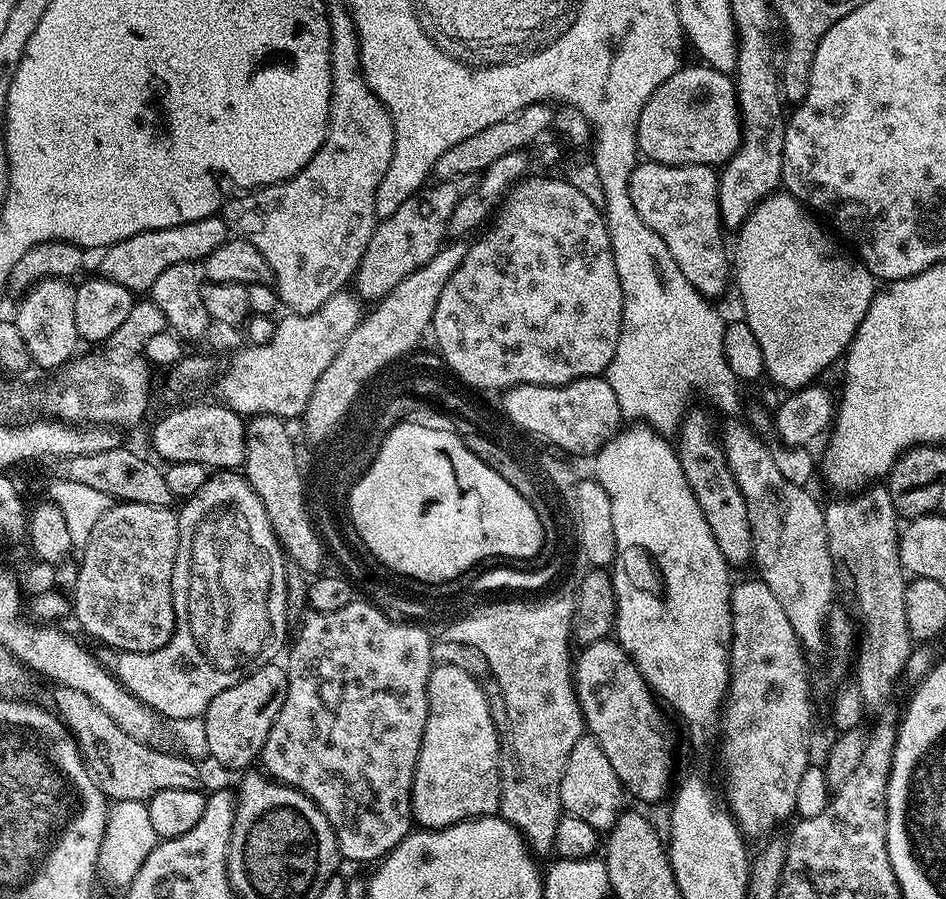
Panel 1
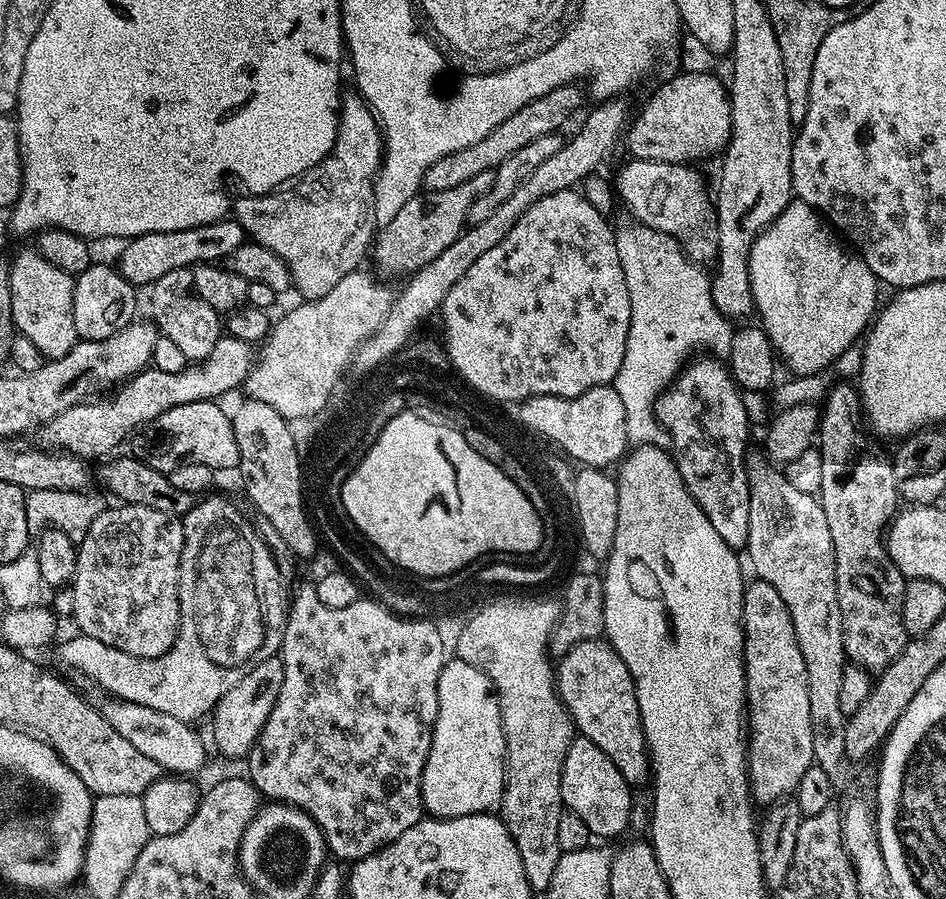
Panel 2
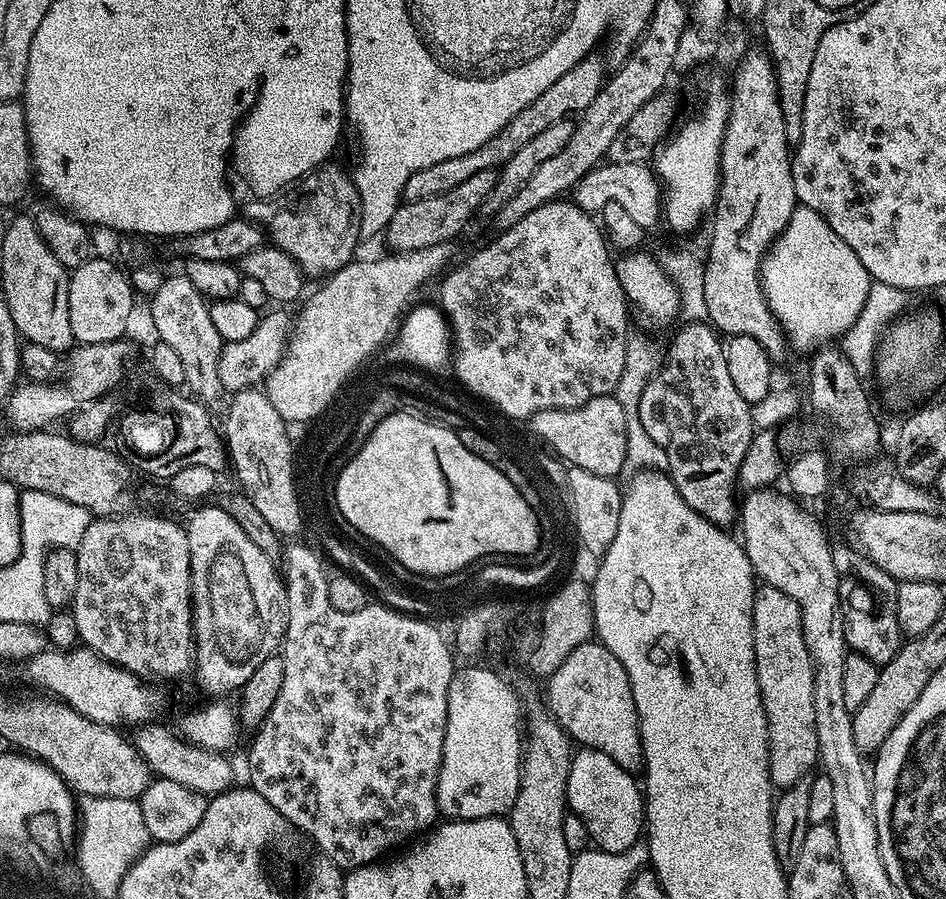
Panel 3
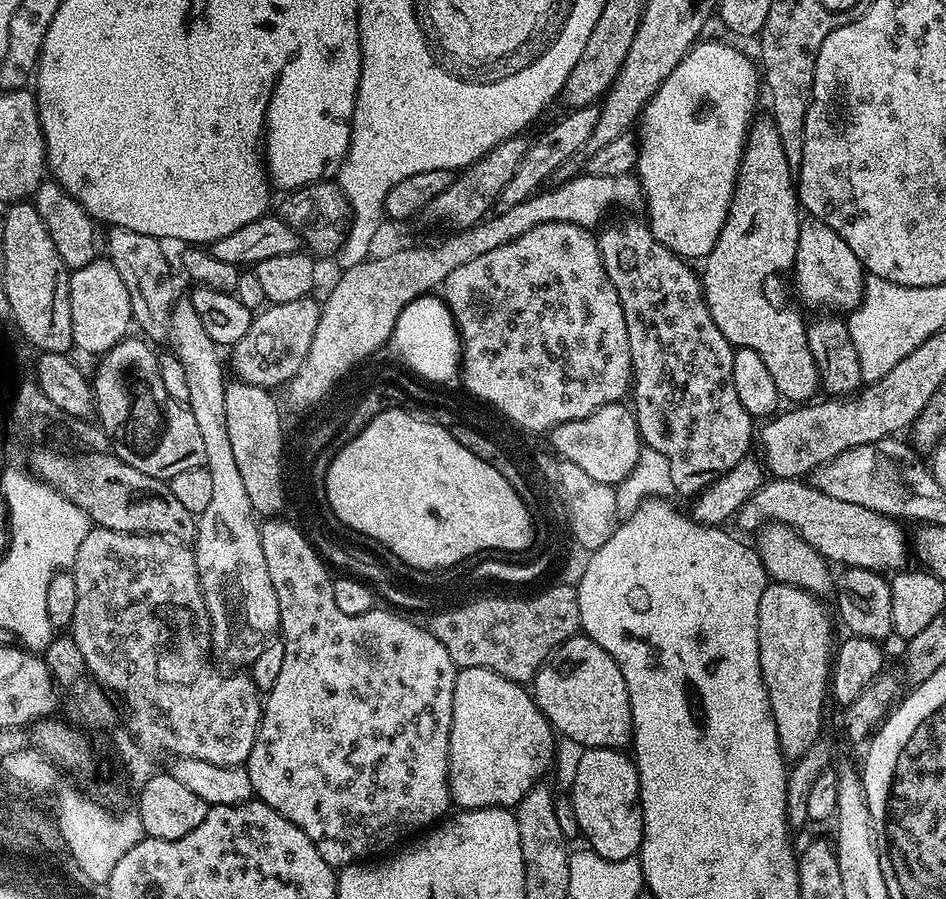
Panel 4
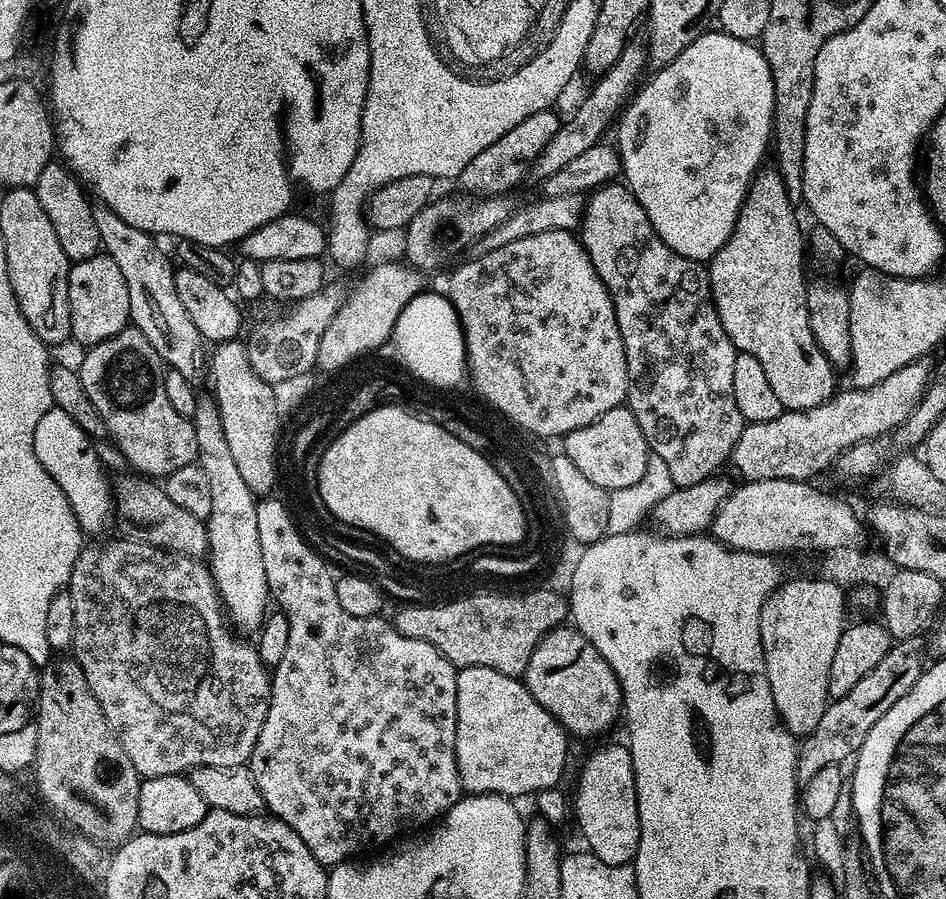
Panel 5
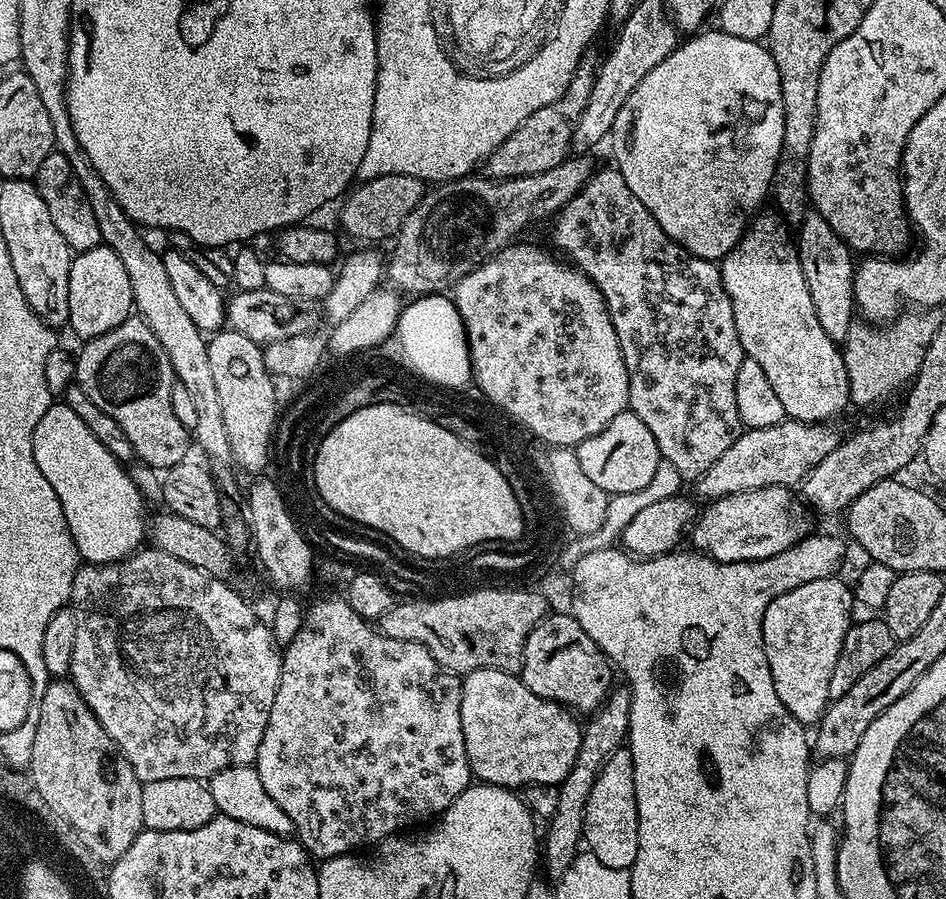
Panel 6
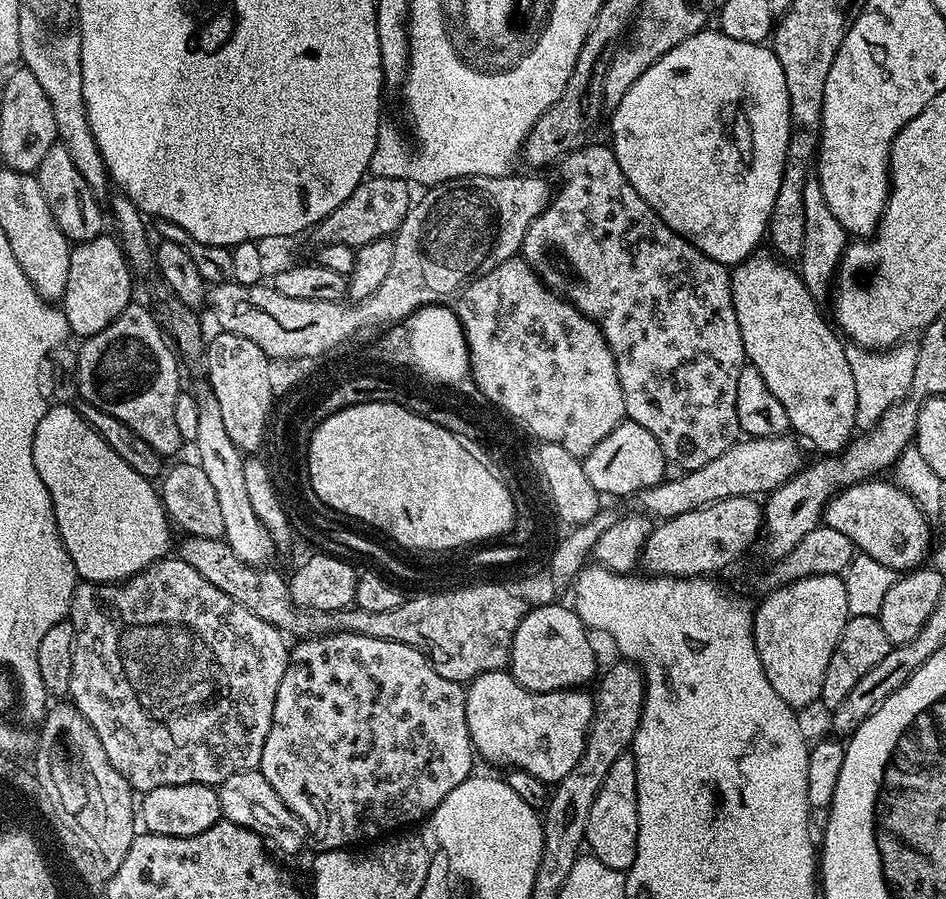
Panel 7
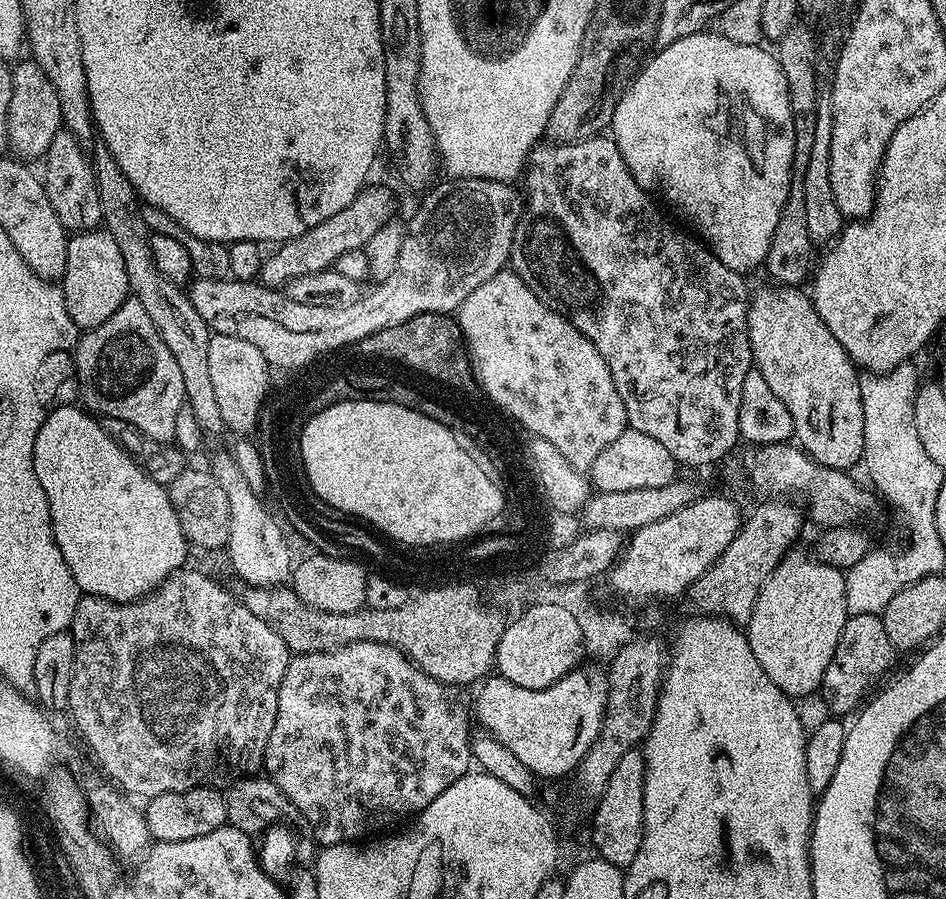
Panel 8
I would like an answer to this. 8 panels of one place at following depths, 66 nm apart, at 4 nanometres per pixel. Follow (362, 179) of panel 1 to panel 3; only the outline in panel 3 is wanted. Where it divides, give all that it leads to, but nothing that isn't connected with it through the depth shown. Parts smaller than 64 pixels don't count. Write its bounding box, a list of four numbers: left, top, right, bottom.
[243,166,362,278]

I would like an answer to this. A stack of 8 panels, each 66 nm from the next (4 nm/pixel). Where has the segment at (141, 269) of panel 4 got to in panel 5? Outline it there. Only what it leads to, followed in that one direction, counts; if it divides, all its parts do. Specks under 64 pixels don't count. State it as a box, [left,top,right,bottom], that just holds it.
[92,202,206,382]

